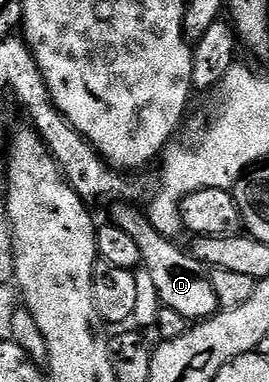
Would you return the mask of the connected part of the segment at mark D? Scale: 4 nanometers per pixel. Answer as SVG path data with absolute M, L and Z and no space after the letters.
M117 201L112 204L108 218L119 229L124 229L129 236L139 245L141 254L141 267L151 277L151 282L155 285L155 293L159 293L159 301L162 307L175 309L175 313L180 313L184 319L190 321L200 321L210 319L217 314L217 298L215 289L211 289L209 271L193 258L188 250L185 251L172 239L163 237L151 225L148 214L137 207L128 207L128 202Z

